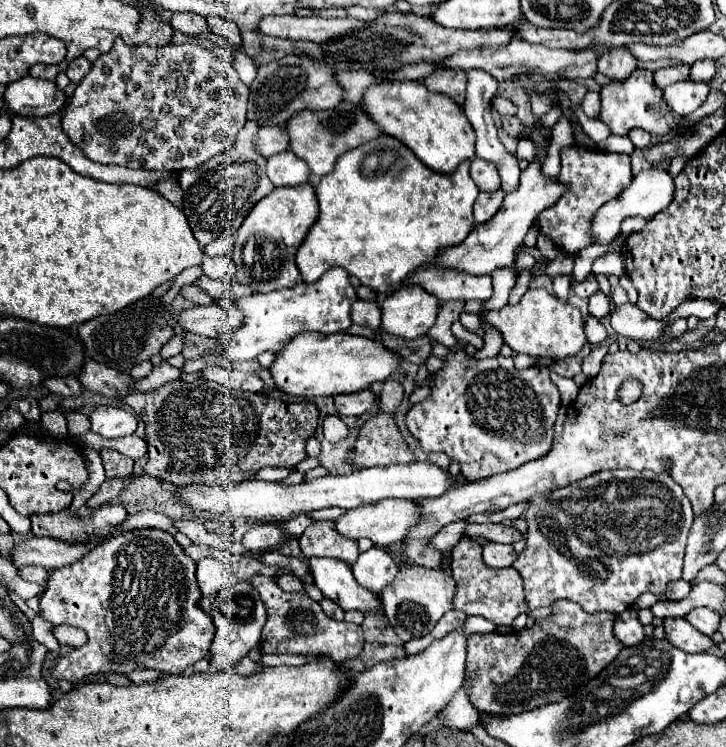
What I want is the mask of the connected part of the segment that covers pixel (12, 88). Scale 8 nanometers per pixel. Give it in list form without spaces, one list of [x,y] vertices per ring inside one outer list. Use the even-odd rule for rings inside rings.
[[[26,75],[24,79],[6,85],[4,103],[12,115],[44,117],[58,113],[64,107],[66,95],[56,87],[54,81],[34,79]]]

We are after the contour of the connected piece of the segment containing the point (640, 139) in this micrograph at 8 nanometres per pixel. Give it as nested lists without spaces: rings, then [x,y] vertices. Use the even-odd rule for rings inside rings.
[[[632,129],[628,133],[628,137],[632,139],[632,143],[634,143],[636,149],[646,149],[650,145],[650,133],[646,133],[644,129]]]

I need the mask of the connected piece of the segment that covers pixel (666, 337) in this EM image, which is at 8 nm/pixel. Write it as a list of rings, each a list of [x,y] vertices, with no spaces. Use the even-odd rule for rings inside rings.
[[[624,303],[610,315],[614,331],[632,341],[670,341],[687,330],[686,319],[677,319],[672,325],[664,327],[660,320],[644,315],[644,311],[640,311],[640,307],[634,303]]]

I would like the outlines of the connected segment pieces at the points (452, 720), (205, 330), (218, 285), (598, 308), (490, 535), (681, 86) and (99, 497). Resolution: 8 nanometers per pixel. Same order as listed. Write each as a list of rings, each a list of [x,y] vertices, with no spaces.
[[[458,689],[446,709],[440,711],[440,717],[446,719],[446,727],[452,731],[466,731],[470,727],[478,727],[478,711],[472,707],[466,689]]]
[[[212,303],[208,307],[192,307],[178,313],[178,323],[184,331],[202,335],[202,337],[220,337],[242,323],[242,313],[238,309],[222,309],[220,305]]]
[[[206,275],[198,277],[198,279],[196,279],[196,285],[198,285],[202,291],[206,291],[212,299],[220,299],[222,295],[226,295],[226,285],[224,285],[222,281],[214,281],[214,279],[206,277]]]
[[[602,291],[600,293],[594,293],[588,299],[588,313],[592,317],[596,317],[598,321],[602,321],[610,313],[610,301],[608,301],[608,297]]]
[[[486,523],[486,525],[468,525],[466,529],[468,537],[484,537],[488,541],[496,543],[514,543],[518,539],[524,539],[514,527],[506,527],[504,523]]]
[[[692,79],[672,83],[670,87],[664,89],[664,97],[674,109],[674,113],[684,115],[684,117],[696,111],[706,101],[708,93],[710,93],[710,81],[702,83],[702,81],[692,81]]]
[[[129,477],[106,479],[102,485],[94,491],[94,495],[86,501],[86,507],[96,509],[96,507],[102,507],[104,503],[116,499],[116,497],[120,495],[120,491],[122,491],[129,482]]]

